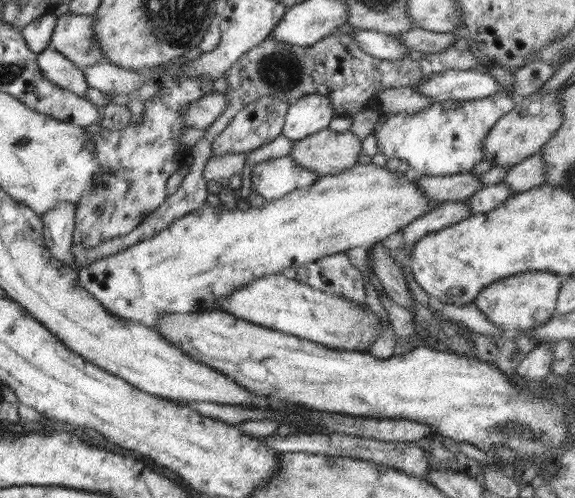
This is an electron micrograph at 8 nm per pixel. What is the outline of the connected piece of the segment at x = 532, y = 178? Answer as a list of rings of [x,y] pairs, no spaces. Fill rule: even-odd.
[[[534,154],[506,172],[502,183],[514,192],[523,192],[545,183],[546,165],[542,154]]]

